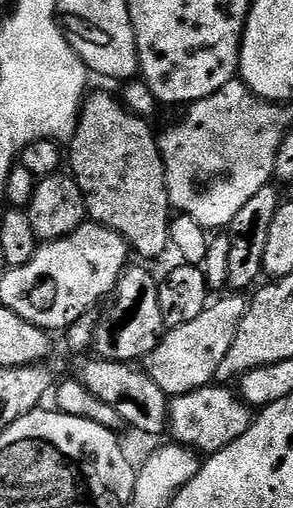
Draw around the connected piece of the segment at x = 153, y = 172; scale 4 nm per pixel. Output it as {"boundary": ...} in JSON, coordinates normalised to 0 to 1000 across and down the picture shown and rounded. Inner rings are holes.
{"boundary":[[[311,179],[280,199],[280,220],[266,226],[266,246],[253,268],[232,278],[232,331],[253,356],[294,392],[297,427],[324,441],[396,453],[430,470],[461,498],[498,512],[553,504],[584,486],[580,437],[587,411],[567,364],[567,329],[553,299],[539,291],[539,268],[509,252],[502,238],[468,220],[447,219],[396,187]]]}

